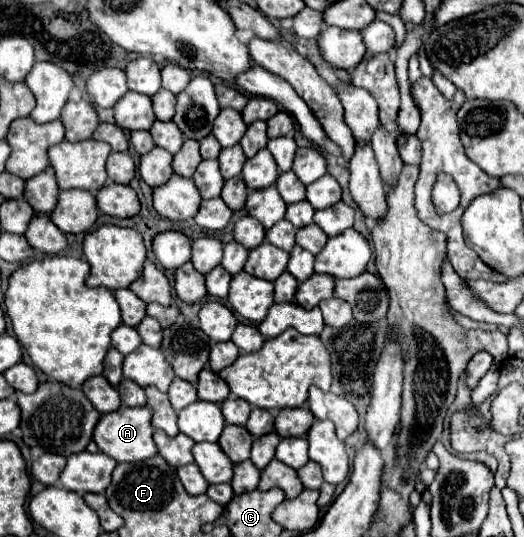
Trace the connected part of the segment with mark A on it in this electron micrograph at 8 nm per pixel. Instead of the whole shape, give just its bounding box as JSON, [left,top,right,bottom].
[93,406,157,462]

